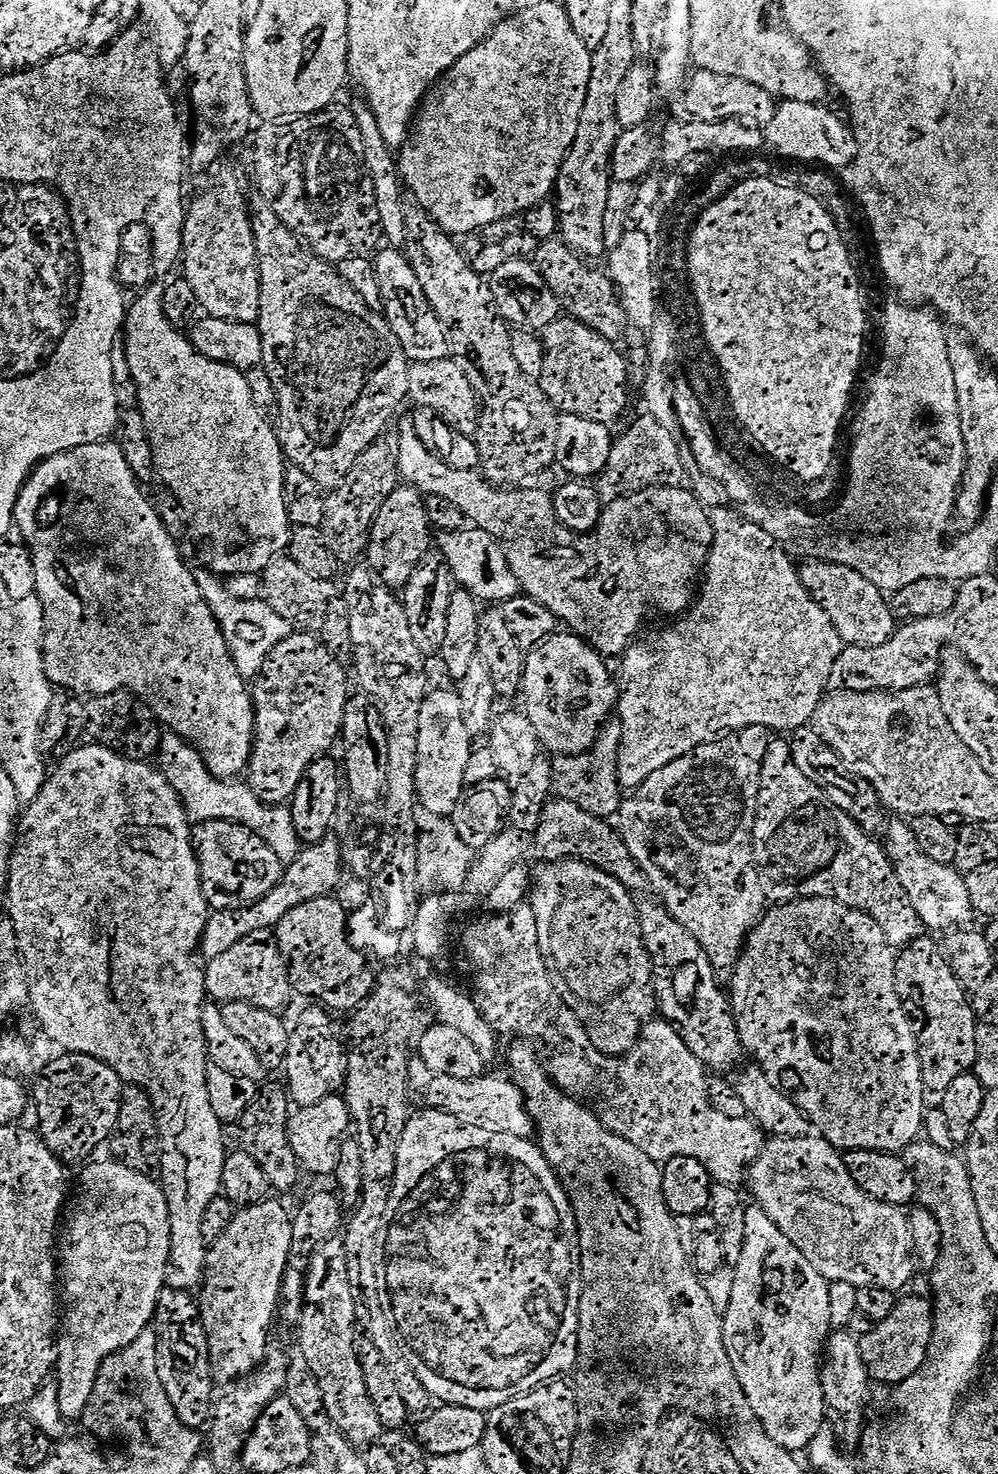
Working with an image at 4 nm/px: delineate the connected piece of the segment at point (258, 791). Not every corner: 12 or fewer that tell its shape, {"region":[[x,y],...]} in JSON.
{"region":[[302,631],[250,680],[246,783],[287,805],[338,740],[340,668]]}

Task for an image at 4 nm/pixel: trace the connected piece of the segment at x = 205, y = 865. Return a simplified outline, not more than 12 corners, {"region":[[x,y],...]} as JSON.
{"region":[[202,820],[190,841],[209,909],[243,908],[281,862],[242,825]]}

